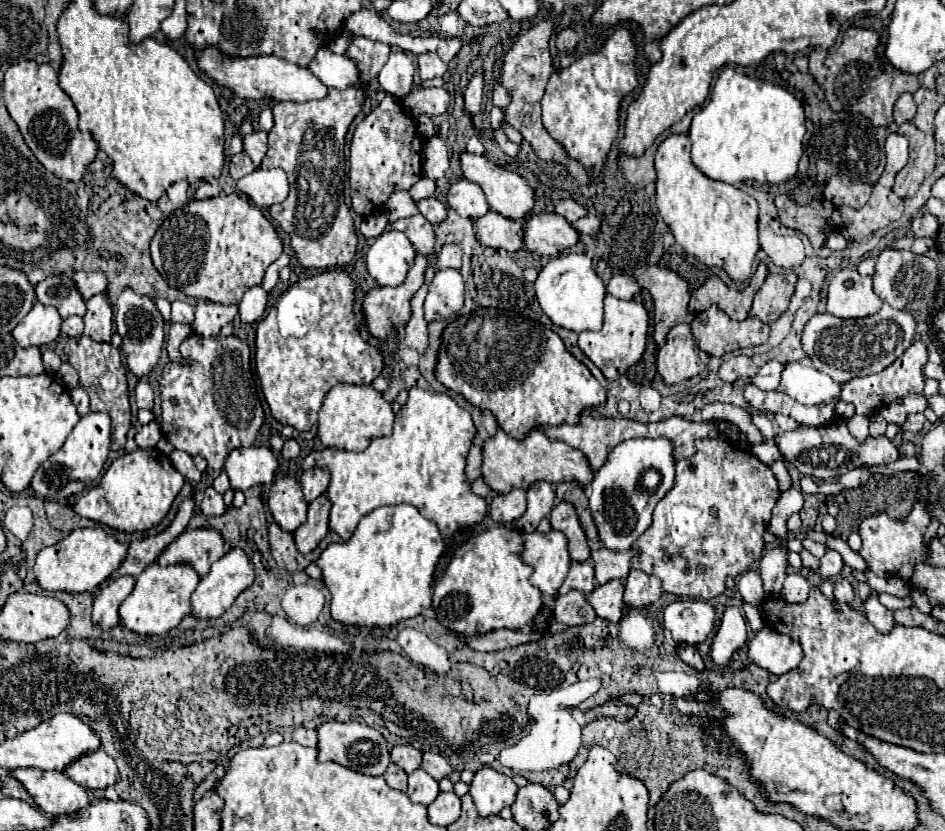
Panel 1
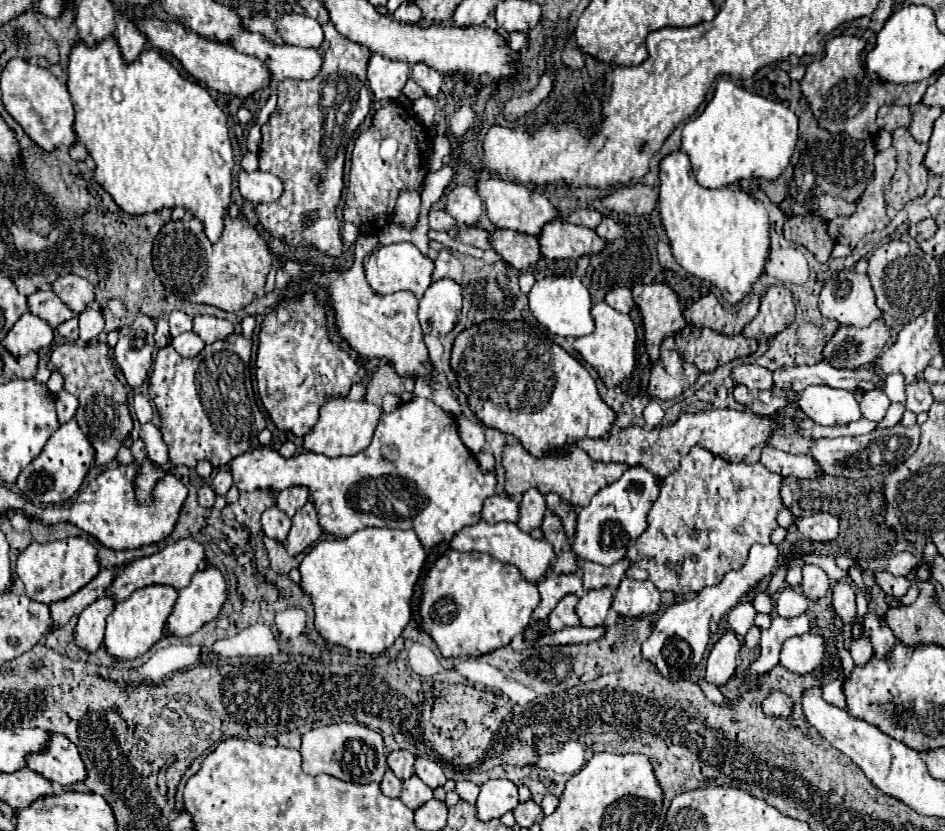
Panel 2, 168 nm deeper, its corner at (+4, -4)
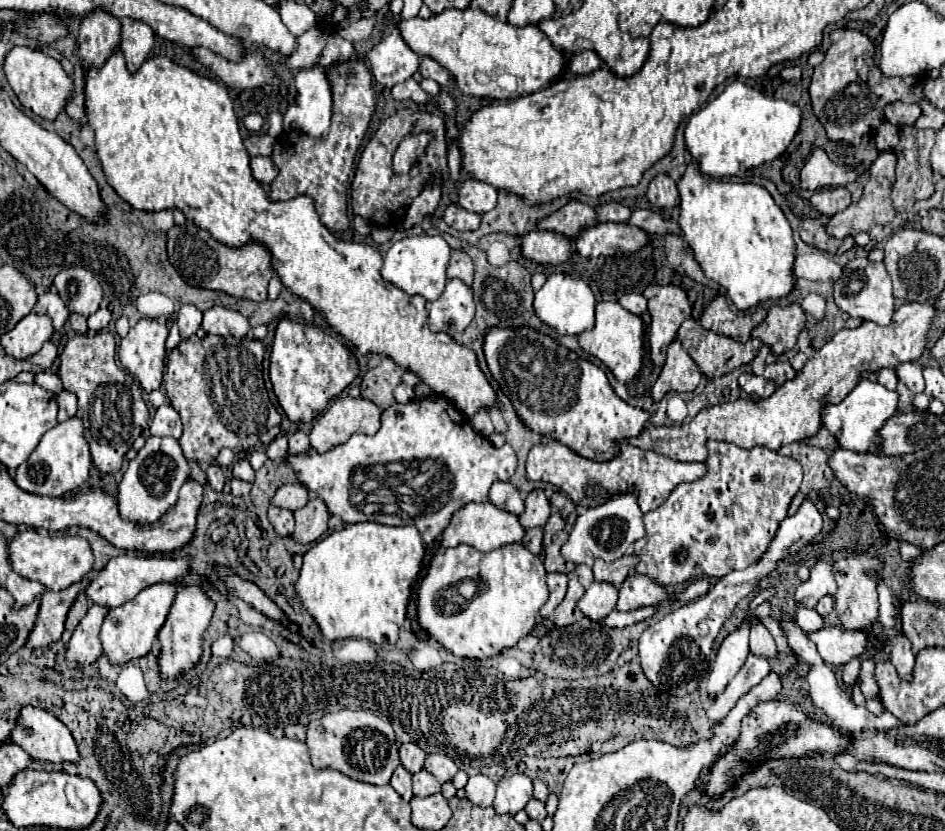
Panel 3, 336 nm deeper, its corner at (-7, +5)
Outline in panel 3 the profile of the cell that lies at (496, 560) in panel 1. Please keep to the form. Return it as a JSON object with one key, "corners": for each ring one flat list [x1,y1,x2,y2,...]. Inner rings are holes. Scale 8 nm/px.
{"corners":[[509,543,489,553,469,545,439,551,417,585,417,621,455,657,493,657,513,647,535,625,549,591,545,567,521,543]]}

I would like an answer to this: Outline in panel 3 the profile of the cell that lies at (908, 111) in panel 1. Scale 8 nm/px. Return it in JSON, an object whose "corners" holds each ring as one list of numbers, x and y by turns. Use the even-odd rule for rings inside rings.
{"corners":[[901,101,889,103,885,107,885,119,889,123,893,123,895,127,905,127,905,125,913,125,915,119,921,115,921,107,917,103,913,105,905,105]]}

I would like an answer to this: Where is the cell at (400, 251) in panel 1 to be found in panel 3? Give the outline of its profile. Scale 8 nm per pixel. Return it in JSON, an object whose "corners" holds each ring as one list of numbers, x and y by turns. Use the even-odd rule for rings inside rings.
{"corners":[[413,235,405,237,385,253,385,263,381,267,381,277,399,289,407,291,409,295,423,295,427,301,435,301,447,283,447,265,449,265,451,249,447,241,441,235,429,237,429,235]]}

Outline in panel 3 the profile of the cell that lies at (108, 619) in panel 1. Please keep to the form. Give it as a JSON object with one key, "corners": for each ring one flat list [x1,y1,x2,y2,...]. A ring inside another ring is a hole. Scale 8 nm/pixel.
{"corners":[[91,605,87,615,77,625,75,633,71,635,65,651,67,667,83,669,95,663,101,657,101,643,99,643,99,627,107,615,105,607]]}

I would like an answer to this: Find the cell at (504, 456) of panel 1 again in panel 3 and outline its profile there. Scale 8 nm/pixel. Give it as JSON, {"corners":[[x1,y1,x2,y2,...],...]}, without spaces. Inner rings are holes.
{"corners":[[551,439,543,443,543,447,531,447,529,457,527,457,527,479,557,485,561,491,565,491,573,499,573,503,581,503,587,497,587,507,599,507,611,497,621,495,621,493,635,493,639,509,647,513,659,507,677,485,697,481,699,477,707,473,705,463,673,461,655,451,645,451,635,445,629,445,627,441,619,443,619,449,621,451,615,459,599,463,599,461,585,459,577,455,575,451,571,451,569,447,561,445,559,441]]}

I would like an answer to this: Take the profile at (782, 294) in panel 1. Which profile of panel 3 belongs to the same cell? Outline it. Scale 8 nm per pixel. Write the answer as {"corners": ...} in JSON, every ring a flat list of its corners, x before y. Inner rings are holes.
{"corners":[[797,303,789,307,773,305,765,321,751,331,751,337,761,339,765,345,769,345,773,355,777,357,795,345,797,335,803,331,803,327,805,313]]}

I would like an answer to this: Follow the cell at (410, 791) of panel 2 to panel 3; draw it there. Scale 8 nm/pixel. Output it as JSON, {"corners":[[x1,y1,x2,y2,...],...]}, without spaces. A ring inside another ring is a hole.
{"corners":[[421,769,419,773,413,775,413,795,427,797,427,795,433,795,439,791,441,791,441,783,431,773,427,773,425,769]]}

